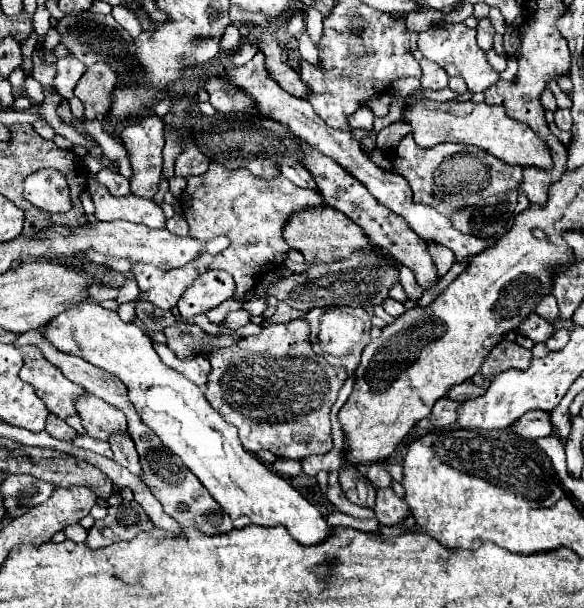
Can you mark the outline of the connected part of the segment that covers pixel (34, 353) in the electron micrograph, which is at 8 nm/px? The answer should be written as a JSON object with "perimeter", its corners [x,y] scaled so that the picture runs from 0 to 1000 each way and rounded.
{"perimeter":[[[57,567],[36,571],[39,584],[39,604],[33,610],[33,620],[60,637],[63,653],[80,666],[80,673],[111,689],[118,683],[128,683],[125,660],[142,646],[135,633],[118,627],[104,607],[94,600],[84,600],[77,587],[70,584],[70,574],[57,574]]]}

